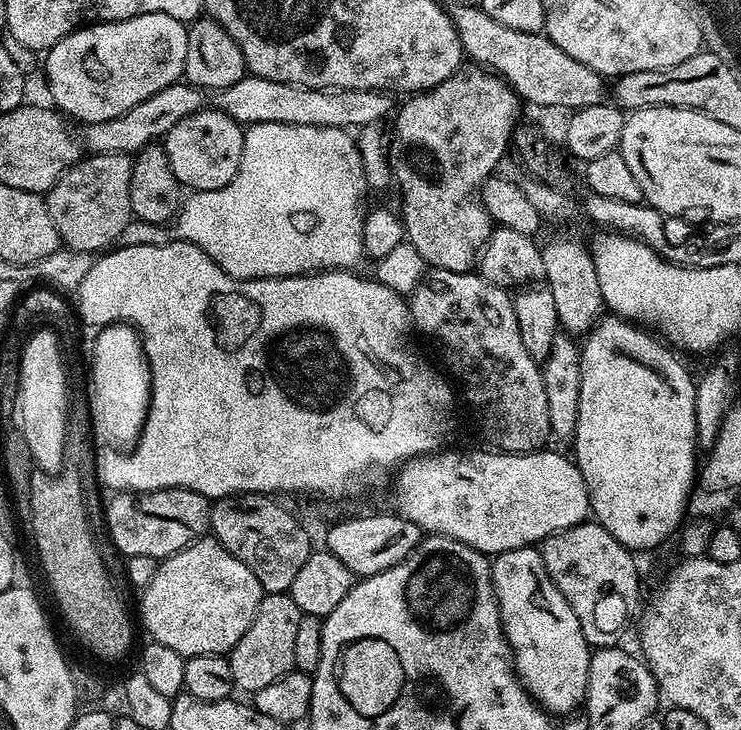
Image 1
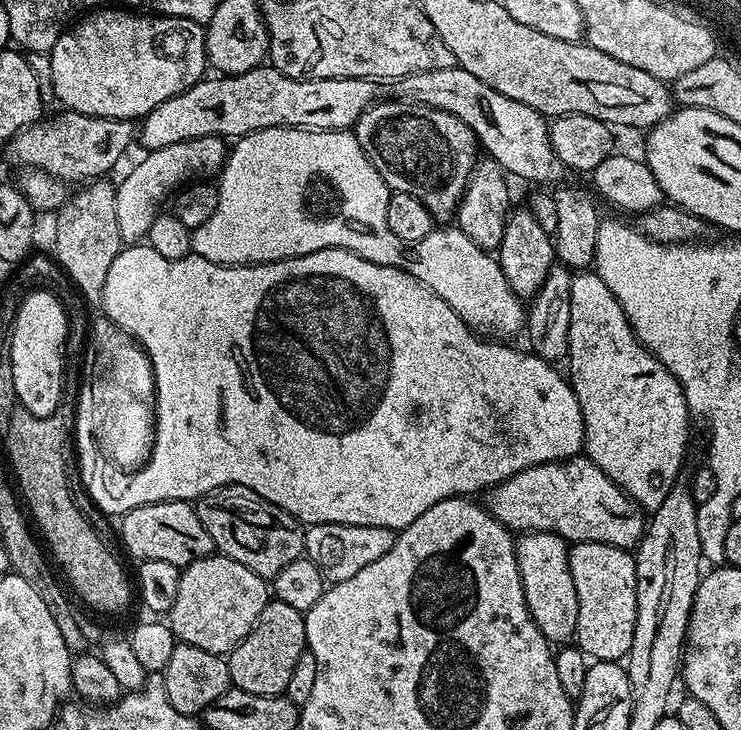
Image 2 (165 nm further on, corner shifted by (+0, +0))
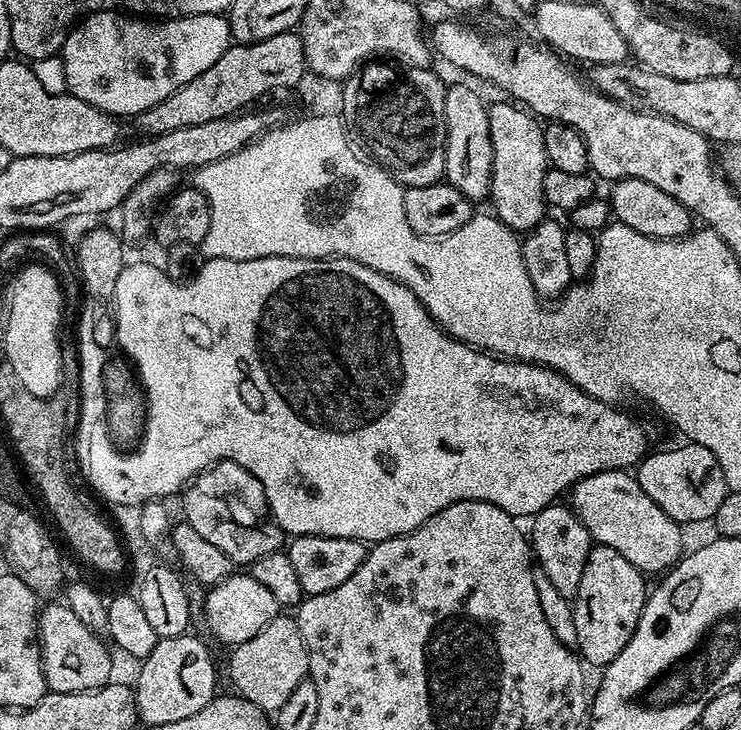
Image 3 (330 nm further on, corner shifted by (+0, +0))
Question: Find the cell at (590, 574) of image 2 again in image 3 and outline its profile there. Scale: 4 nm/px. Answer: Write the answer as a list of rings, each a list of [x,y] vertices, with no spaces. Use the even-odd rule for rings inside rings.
[[[601,544],[592,547],[572,605],[574,627],[578,630],[576,648],[585,665],[609,664],[618,658],[618,654],[622,654],[622,650],[626,650],[626,642],[630,642],[638,626],[638,618],[650,591],[649,585],[644,585],[644,580],[645,573],[626,562],[618,550],[610,550],[610,546]]]

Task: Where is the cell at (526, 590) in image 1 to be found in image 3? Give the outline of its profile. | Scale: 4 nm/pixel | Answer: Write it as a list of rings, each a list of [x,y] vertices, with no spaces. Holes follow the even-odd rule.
[[[553,502],[540,511],[537,516],[531,517],[532,532],[530,528],[530,547],[539,571],[550,578],[559,593],[569,598],[578,594],[578,582],[582,582],[582,570],[586,570],[586,558],[594,547],[592,536],[586,530],[571,507]]]

